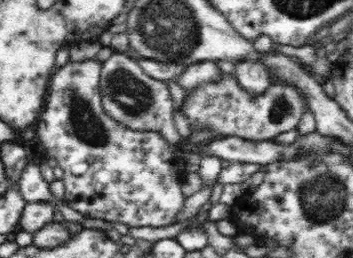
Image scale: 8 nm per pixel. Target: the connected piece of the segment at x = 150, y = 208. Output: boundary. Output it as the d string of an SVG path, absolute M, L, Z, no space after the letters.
M69 60L65 66L57 68L49 80L45 110L35 122L47 158L56 159L63 169L66 196L63 201L89 218L122 222L135 227L169 226L175 223L175 216L183 211L187 199L182 191L182 170L177 152L158 132L131 130L105 112L100 92L101 70L101 62L97 60Z

